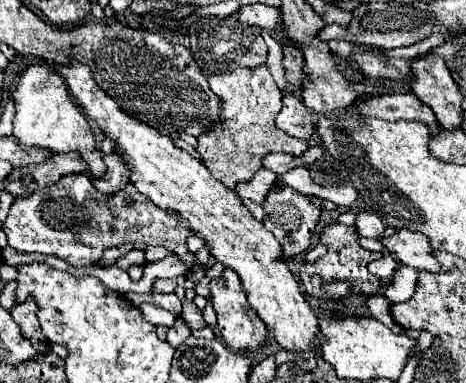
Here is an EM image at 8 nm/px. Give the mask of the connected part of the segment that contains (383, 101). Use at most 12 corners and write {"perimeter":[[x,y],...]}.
{"perimeter":[[413,93],[363,95],[359,111],[385,121],[425,121],[433,135],[437,117]]}

